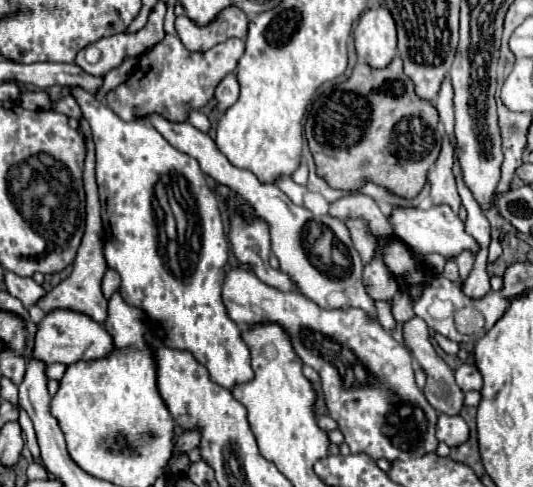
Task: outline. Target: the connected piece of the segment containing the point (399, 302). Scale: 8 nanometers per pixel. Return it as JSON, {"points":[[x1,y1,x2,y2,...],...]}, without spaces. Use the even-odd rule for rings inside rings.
{"points":[[400,290,400,292,396,292,392,300,394,300,394,306,392,306,392,316,394,316,394,320,396,320,396,322,404,324,406,320,414,318,412,302,410,302,410,298,408,298,402,290]]}

